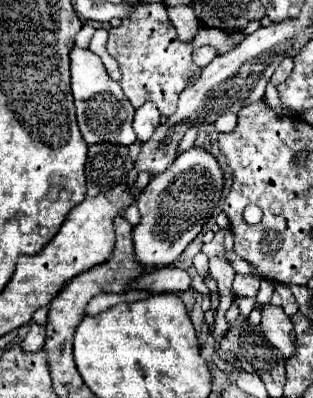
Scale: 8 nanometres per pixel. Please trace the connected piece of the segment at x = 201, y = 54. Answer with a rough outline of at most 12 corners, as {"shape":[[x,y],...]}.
{"shape":[[214,46],[192,50],[198,66],[208,66],[218,52]]}

